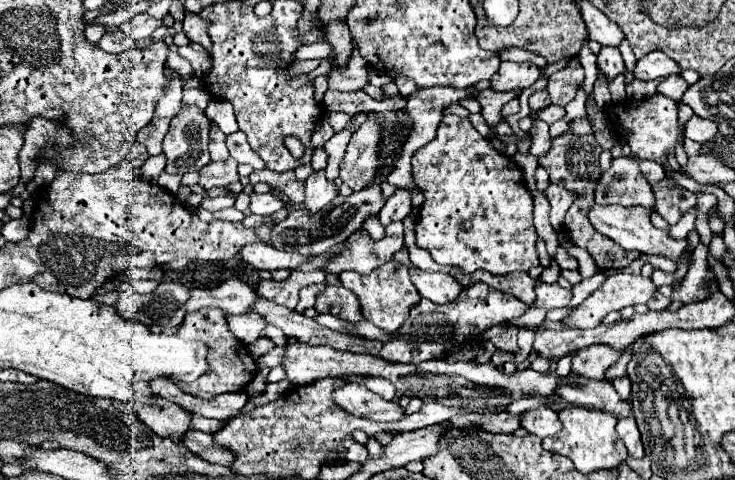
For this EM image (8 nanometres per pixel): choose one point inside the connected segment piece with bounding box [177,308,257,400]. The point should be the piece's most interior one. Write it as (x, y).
(232, 368)

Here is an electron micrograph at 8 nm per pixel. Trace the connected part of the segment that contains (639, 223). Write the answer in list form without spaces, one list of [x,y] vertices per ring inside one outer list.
[[[593,204],[587,212],[589,216],[589,222],[591,226],[611,238],[613,242],[617,242],[621,248],[625,250],[639,250],[641,254],[657,254],[657,256],[665,256],[665,258],[671,258],[673,262],[679,262],[681,256],[685,254],[685,246],[687,246],[687,240],[675,240],[669,236],[667,230],[659,230],[651,224],[651,210],[645,208],[645,206],[621,206],[621,204],[607,204],[607,206],[601,206],[601,204]]]

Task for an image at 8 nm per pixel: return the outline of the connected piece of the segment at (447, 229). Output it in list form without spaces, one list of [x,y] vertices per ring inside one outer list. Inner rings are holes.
[[[445,114],[437,128],[437,136],[413,154],[411,164],[413,178],[425,196],[425,202],[419,208],[419,218],[415,222],[417,246],[427,250],[435,262],[451,266],[449,262],[459,258],[457,268],[463,274],[473,274],[475,270],[507,274],[539,266],[539,256],[535,250],[537,234],[533,226],[533,198],[525,186],[523,172],[513,158],[495,152],[489,140],[485,140],[467,118]]]

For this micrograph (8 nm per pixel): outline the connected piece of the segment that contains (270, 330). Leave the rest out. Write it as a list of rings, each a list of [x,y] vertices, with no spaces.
[[[270,324],[260,333],[259,337],[271,339],[276,346],[285,346],[287,343],[287,338],[283,334],[283,331]]]

